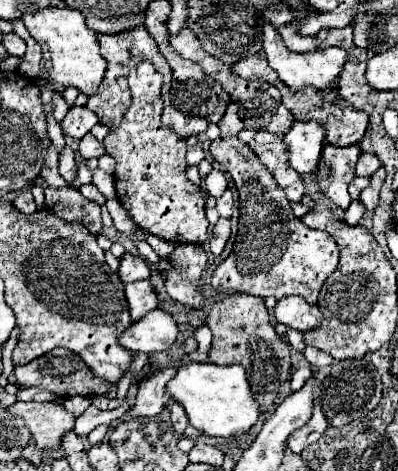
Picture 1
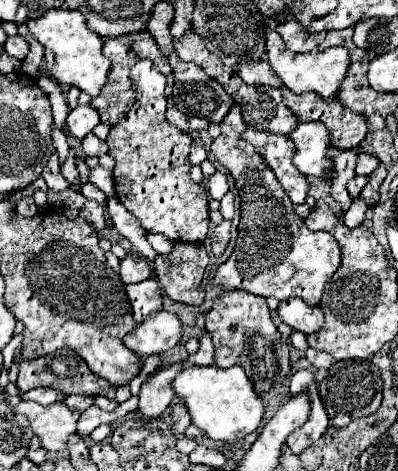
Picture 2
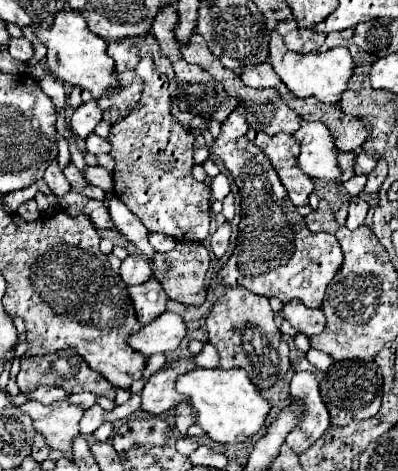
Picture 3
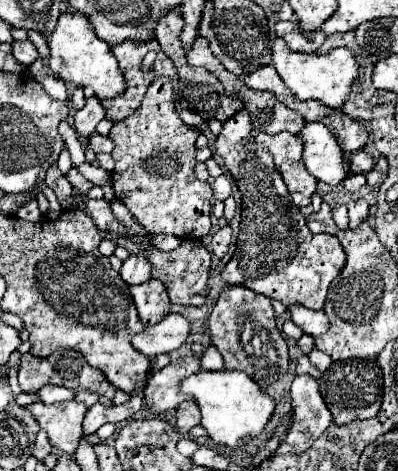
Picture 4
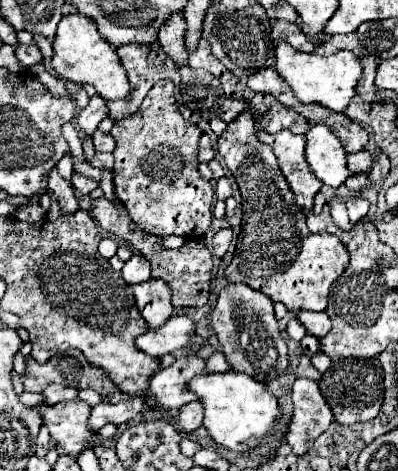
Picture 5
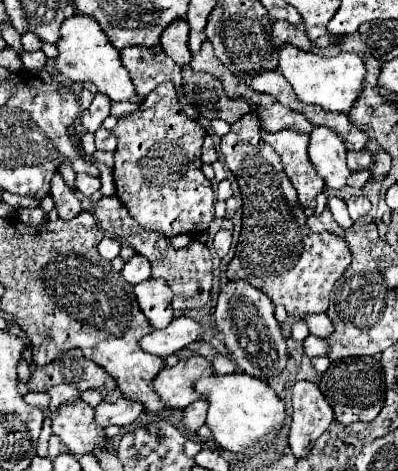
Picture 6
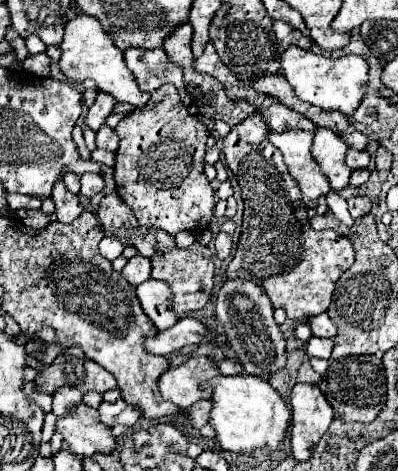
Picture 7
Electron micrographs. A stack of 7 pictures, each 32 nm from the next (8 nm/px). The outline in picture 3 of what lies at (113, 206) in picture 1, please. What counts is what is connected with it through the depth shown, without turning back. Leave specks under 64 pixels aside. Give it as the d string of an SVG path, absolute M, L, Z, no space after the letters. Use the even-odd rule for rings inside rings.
M116 196L108 200L108 210L110 210L112 222L116 224L116 230L124 234L142 254L154 256L154 248L148 242L148 230L138 222L138 218L132 212L128 212L124 204L120 204Z

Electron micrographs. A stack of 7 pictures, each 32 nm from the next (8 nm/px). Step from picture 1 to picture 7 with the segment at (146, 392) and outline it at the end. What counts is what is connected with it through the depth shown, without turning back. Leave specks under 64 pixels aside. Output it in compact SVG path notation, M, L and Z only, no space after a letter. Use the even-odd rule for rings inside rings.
M192 356L184 364L166 370L158 380L158 390L164 400L186 410L190 404L210 398L210 392L200 390L198 386L202 380L210 380L218 374L220 372L210 358Z

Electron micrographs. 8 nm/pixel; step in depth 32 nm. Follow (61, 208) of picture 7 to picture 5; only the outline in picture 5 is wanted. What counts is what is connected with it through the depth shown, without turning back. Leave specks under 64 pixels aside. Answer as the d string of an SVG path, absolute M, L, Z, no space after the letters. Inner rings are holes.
M56 168L48 174L48 188L54 192L54 196L62 208L62 214L72 214L80 208L72 184L68 180L64 180Z

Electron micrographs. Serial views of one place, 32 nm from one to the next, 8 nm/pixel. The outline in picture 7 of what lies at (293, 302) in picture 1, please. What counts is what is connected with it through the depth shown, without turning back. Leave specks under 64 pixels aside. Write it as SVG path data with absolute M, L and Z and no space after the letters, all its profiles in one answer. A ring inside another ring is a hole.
M326 314L320 316L310 316L308 324L312 328L312 334L318 338L332 338L336 334L336 326L332 324L332 320Z

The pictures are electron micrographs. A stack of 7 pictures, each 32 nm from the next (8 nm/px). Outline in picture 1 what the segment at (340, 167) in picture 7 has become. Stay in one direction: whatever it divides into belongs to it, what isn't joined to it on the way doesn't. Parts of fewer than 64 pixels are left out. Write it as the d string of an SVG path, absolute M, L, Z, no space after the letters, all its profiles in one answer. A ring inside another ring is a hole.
M294 122L282 140L288 146L288 160L292 168L300 174L312 174L324 146L324 128L316 122Z

